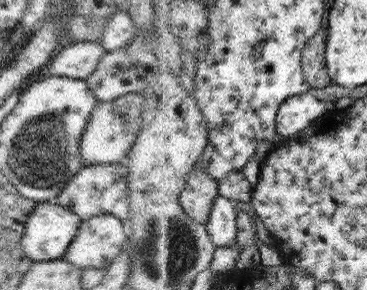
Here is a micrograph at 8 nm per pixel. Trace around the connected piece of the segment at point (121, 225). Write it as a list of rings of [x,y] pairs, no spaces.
[[[99,214],[82,220],[64,258],[80,270],[107,267],[121,253],[127,235],[127,222],[121,217]]]

